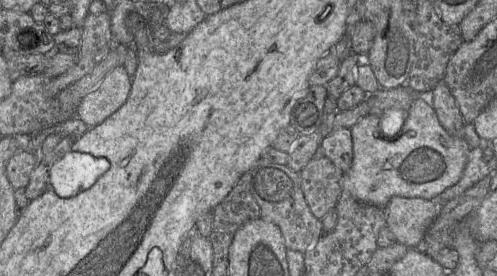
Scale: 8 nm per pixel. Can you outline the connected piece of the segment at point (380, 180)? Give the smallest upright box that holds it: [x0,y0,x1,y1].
[341,96,471,209]

